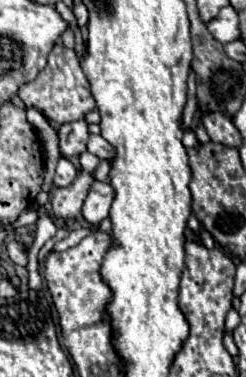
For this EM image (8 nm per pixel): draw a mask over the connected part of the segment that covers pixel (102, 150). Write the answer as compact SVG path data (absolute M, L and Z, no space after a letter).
M93 134L87 140L87 150L91 154L95 154L97 158L101 158L101 160L111 160L115 156L113 146L107 140L103 140L101 136L93 136Z

